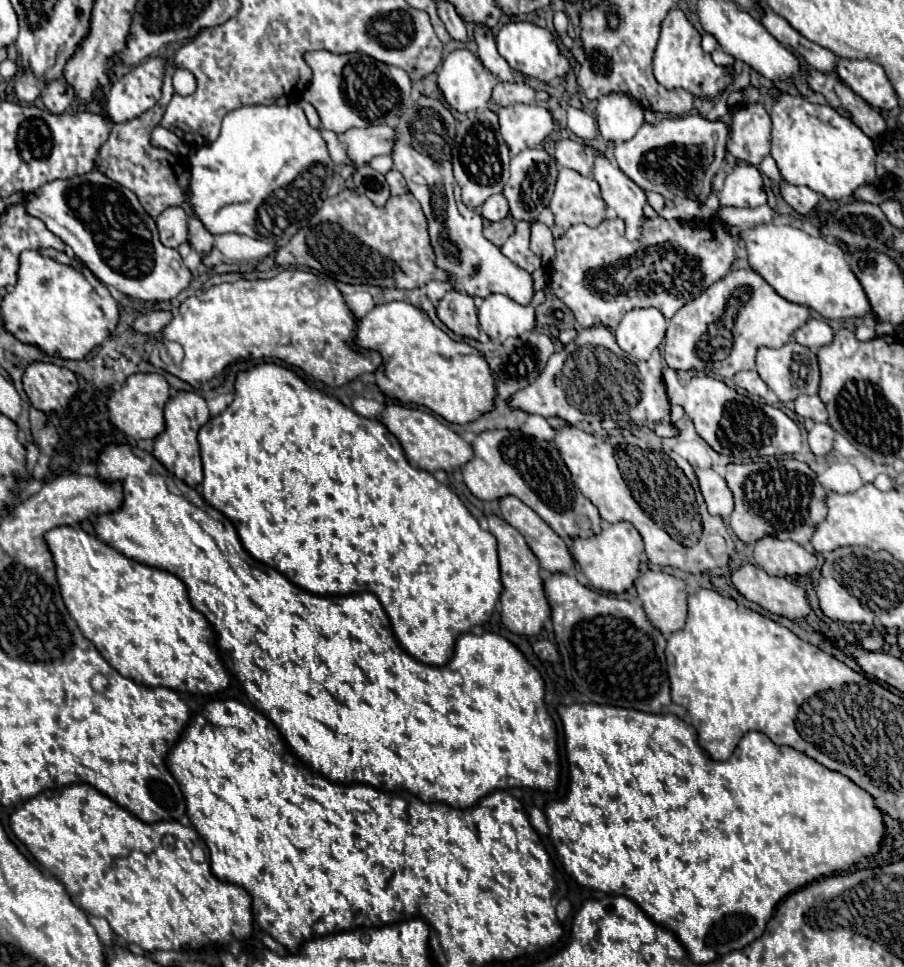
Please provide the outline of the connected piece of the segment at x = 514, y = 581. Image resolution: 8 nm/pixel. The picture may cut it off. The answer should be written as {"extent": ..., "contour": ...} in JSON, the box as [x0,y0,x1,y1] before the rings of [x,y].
{"extent":[488,514,550,636],"contour":[[[496,514],[488,516],[488,528],[498,540],[498,558],[500,558],[500,574],[502,574],[502,594],[500,594],[500,604],[502,604],[502,624],[514,632],[514,634],[524,634],[524,636],[534,636],[542,630],[544,620],[550,618],[550,606],[544,594],[542,578],[540,578],[540,566],[532,550],[526,546],[522,534],[512,528],[506,520],[502,520]]]}

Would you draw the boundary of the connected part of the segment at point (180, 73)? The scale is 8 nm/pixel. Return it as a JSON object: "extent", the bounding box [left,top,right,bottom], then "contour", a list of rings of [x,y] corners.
{"extent":[174,70,196,96],"contour":[[[176,70],[174,74],[174,90],[180,94],[180,96],[188,96],[196,90],[196,78],[192,72],[188,70]]]}

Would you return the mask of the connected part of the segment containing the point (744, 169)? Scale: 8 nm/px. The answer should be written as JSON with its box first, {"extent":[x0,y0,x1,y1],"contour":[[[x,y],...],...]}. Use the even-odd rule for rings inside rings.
{"extent":[720,162,766,208],"contour":[[[740,162],[724,182],[724,188],[720,192],[720,204],[736,208],[756,208],[766,204],[762,174],[758,172],[758,168]]]}

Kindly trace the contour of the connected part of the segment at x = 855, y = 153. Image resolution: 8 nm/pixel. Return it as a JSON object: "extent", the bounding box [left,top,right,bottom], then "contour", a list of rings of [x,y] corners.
{"extent":[772,94,876,200],"contour":[[[782,94],[772,106],[772,156],[782,178],[794,186],[808,186],[828,200],[848,200],[856,188],[876,180],[874,142],[830,106]]]}

